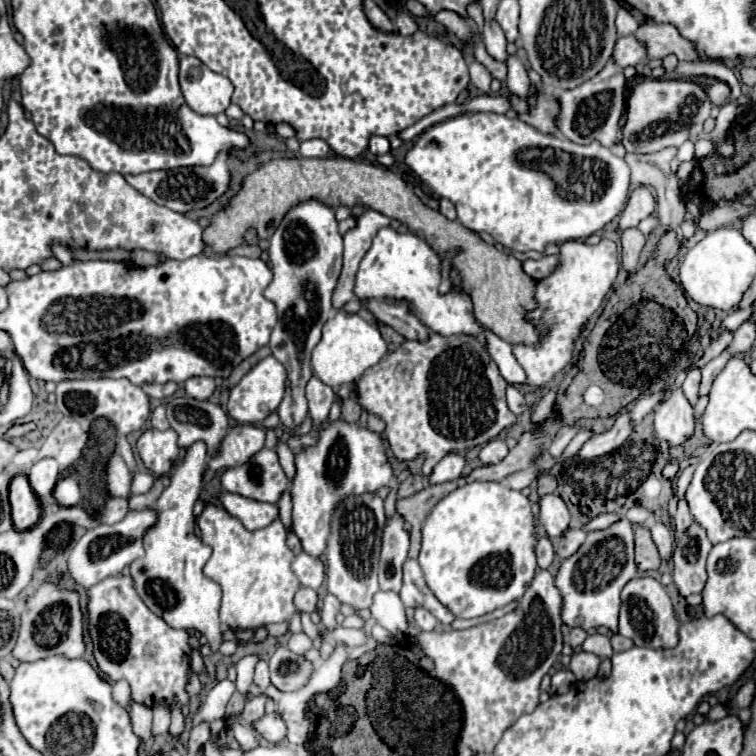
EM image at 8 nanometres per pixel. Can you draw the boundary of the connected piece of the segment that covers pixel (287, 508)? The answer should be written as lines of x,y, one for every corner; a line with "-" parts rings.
283,492
281,494
281,500
279,500
279,516
283,520
283,524
289,528
291,526
291,510
293,510
293,504
289,500
289,492

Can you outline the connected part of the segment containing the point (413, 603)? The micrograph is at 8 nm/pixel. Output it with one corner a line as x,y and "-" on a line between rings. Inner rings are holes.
407,560
403,564
403,588
401,588
401,600
407,608
425,608
429,610
441,624
451,624
453,614
429,592
421,566
417,560

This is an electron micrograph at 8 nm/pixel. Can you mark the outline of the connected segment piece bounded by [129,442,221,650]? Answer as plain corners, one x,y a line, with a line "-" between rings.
195,442
187,448
183,462
173,470
169,486
161,492
155,502
159,512
159,522
147,530
143,536
145,554
137,558
131,568
131,578
135,582
137,594
147,604
151,612
161,616
173,628
197,630
207,636
213,650
219,650
221,642
221,622
219,622
219,600
221,588
217,582
203,574
203,566
211,556
211,548
205,546
195,534
193,506
203,488
203,476
207,470
207,444

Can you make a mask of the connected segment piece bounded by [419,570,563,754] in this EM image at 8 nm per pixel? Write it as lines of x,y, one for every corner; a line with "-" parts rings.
539,570
535,574
533,586
523,594
519,606
509,614
489,622
481,622
465,630
421,632
419,644
425,656
429,656
435,662
435,676
453,686
463,704
465,720
461,730
461,742
467,744
475,754
491,754
497,742
501,740
505,728
511,728
521,714
533,712
537,708
541,678
549,672
549,668
555,664
557,656
563,650
561,606
563,596
555,586
555,578
549,574
549,570

